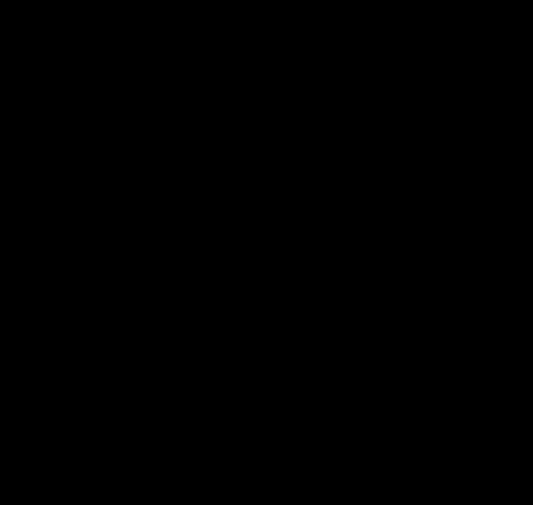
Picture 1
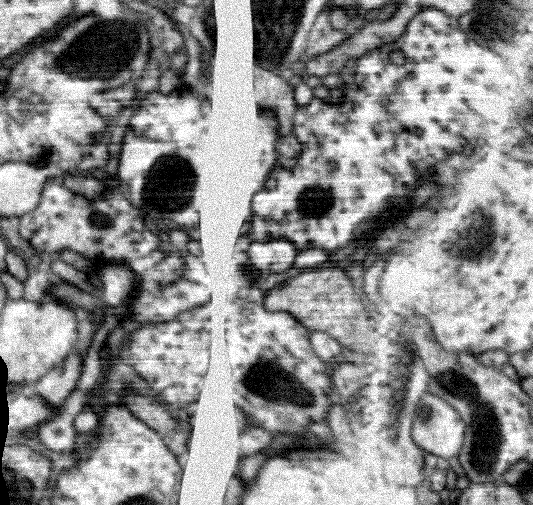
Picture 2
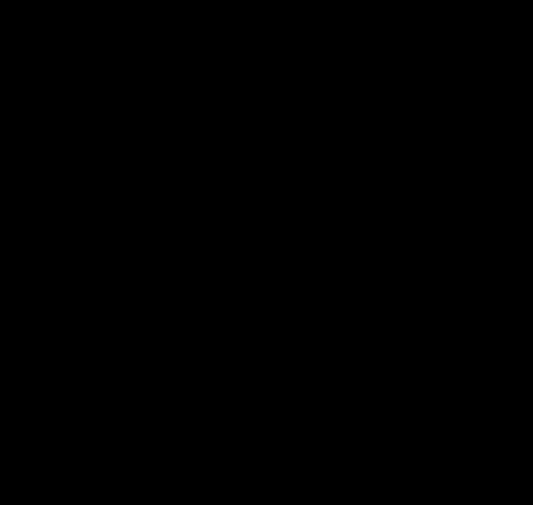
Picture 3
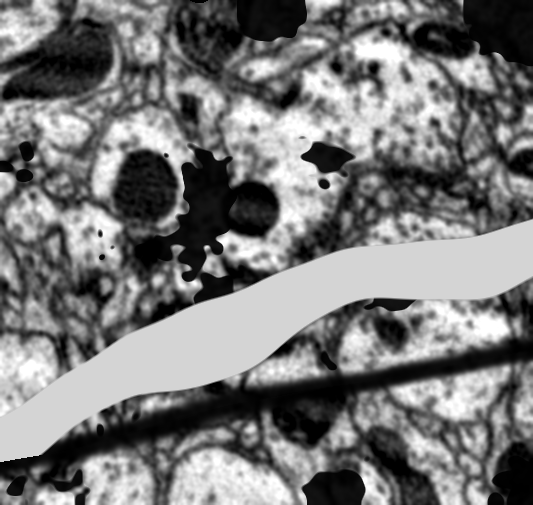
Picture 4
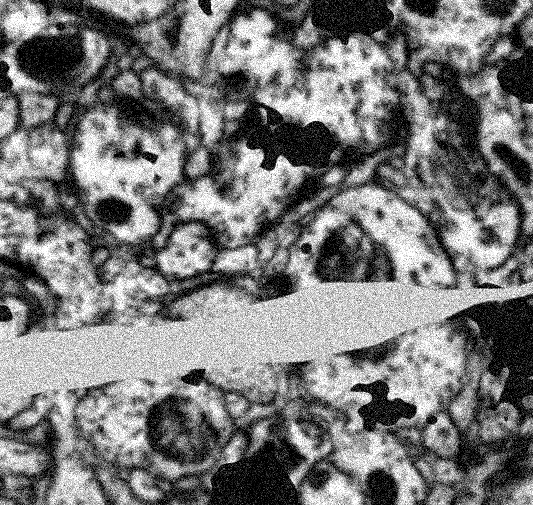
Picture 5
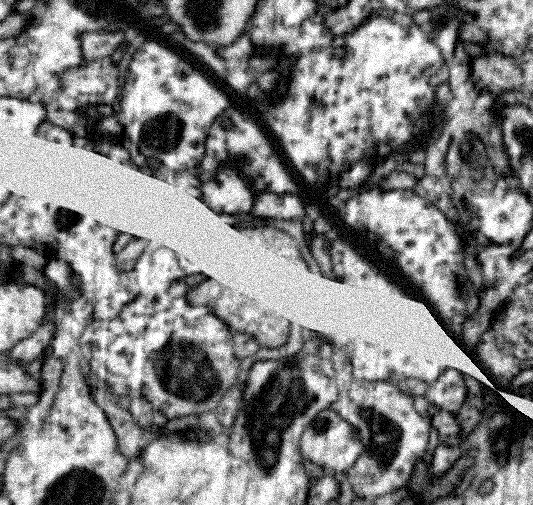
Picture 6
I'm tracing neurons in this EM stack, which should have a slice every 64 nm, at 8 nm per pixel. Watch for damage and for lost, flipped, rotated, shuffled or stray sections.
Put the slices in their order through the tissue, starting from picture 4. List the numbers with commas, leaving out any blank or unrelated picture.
4, 2, 6, 5

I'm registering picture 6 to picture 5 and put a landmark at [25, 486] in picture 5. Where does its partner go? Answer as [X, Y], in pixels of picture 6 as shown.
[29, 404]

